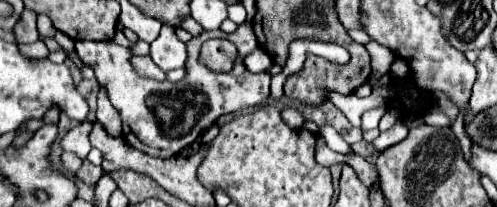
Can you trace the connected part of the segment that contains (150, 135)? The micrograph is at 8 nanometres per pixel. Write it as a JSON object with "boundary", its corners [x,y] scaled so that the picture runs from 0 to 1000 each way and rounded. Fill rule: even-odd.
{"boundary":[[[491,101],[479,121],[471,159],[451,159],[443,140],[435,150],[406,150],[406,169],[386,179],[374,208],[378,285],[374,285],[374,362],[358,401],[342,391],[310,391],[310,382],[286,382],[266,343],[266,314],[258,304],[262,242],[231,213],[225,198],[153,198],[151,237],[165,295],[189,314],[193,382],[201,411],[217,430],[221,498],[233,517],[233,536],[245,565],[245,652],[249,671],[270,710],[310,758],[338,758],[354,749],[378,700],[386,700],[398,652],[410,643],[427,594],[435,594],[447,556],[475,546],[483,527],[503,527],[515,507],[527,507],[539,488],[543,459],[543,353],[511,362],[491,324],[491,275],[507,237],[519,227],[515,169],[507,150],[507,121]],[[427,179],[463,188],[479,227],[479,295],[471,304],[471,333],[459,362],[435,362],[419,343],[410,314],[398,304],[398,246],[410,198]]]}

